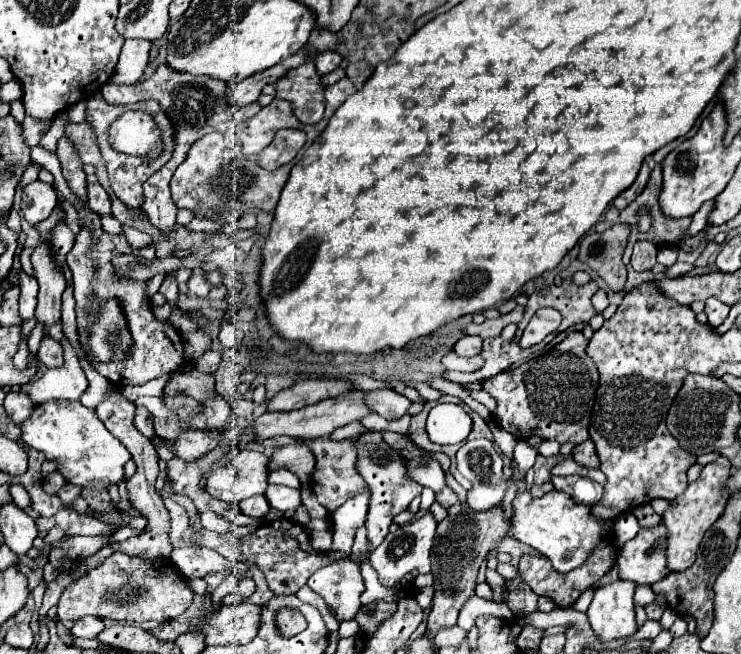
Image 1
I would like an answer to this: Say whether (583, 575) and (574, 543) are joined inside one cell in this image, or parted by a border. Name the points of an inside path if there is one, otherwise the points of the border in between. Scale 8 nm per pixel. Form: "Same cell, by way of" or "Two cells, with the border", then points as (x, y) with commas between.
Two cells, with the border (563, 573), (571, 572), (572, 570), (575, 570), (578, 566), (584, 565), (584, 562), (587, 562), (588, 558), (591, 557), (592, 550), (596, 549)

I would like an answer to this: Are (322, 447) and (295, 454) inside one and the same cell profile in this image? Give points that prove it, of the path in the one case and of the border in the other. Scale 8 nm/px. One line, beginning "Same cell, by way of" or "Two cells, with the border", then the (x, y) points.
Two cells, with the border (300, 441), (301, 445), (305, 445), (305, 447), (308, 447), (312, 451), (312, 454), (315, 458), (315, 472), (312, 476), (310, 485)

